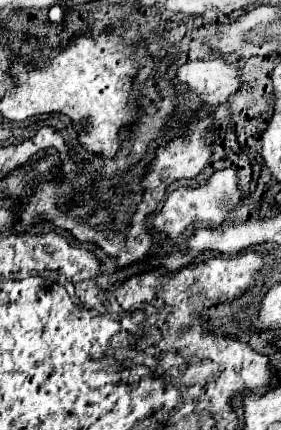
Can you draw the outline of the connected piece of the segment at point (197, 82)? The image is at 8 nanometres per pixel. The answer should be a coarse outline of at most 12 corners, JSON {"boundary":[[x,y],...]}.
{"boundary":[[224,58],[186,62],[178,70],[204,108],[228,104],[240,70]]}

